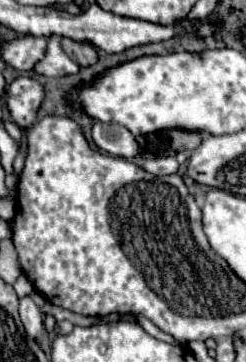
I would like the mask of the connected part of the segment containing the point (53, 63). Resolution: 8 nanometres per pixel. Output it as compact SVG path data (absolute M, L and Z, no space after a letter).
M51 35L49 37L49 45L47 45L47 53L35 65L35 71L39 75L47 75L47 77L65 77L65 75L77 75L79 73L79 65L73 63L65 55L65 51L61 49L61 37Z

